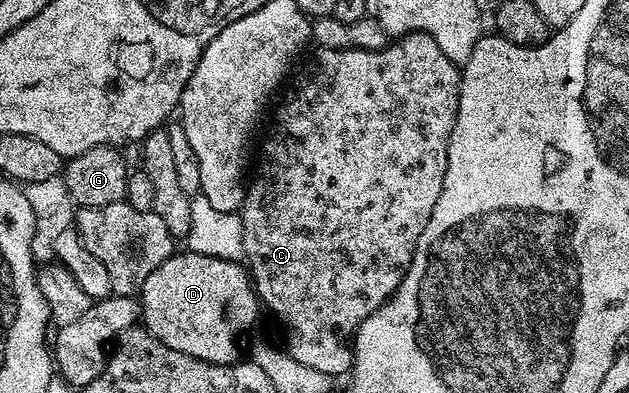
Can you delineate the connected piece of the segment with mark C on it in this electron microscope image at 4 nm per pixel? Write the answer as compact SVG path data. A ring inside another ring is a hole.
M415 30L411 34L402 34L396 40L390 41L381 50L332 50L331 48L320 48L316 51L317 55L310 60L305 66L305 71L297 78L297 83L293 86L293 95L282 104L277 110L277 115L273 118L273 127L269 130L269 135L265 138L265 147L261 150L261 163L257 166L257 175L252 175L251 181L248 183L245 199L239 211L241 215L241 223L243 224L243 244L245 245L244 261L247 263L247 269L253 279L254 287L262 307L265 306L271 313L277 317L279 325L285 329L284 345L289 351L289 355L295 360L299 360L301 364L307 364L307 368L315 368L315 372L323 372L330 376L338 376L337 374L348 375L353 369L353 339L359 327L363 324L363 320L367 320L367 316L371 316L383 303L386 302L393 293L399 288L399 284L403 280L403 276L407 272L407 268L413 259L413 250L417 247L419 236L423 232L423 228L427 228L427 220L431 220L431 212L435 208L435 200L439 200L439 192L443 192L443 180L447 172L447 160L449 159L449 141L451 140L451 132L453 125L457 119L457 105L459 104L459 96L461 95L461 70L458 63L452 57L445 55L444 45L441 42L431 40L429 34L424 34L421 30Z

